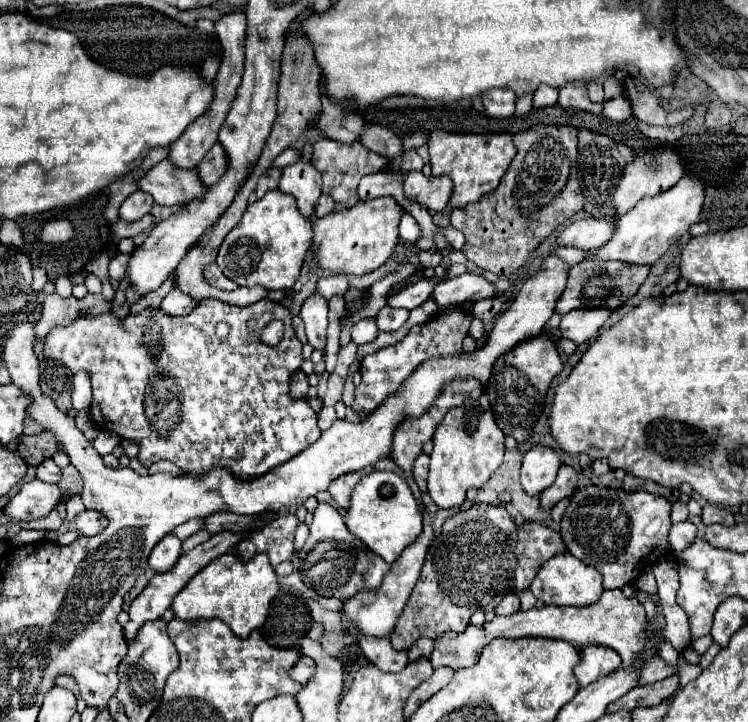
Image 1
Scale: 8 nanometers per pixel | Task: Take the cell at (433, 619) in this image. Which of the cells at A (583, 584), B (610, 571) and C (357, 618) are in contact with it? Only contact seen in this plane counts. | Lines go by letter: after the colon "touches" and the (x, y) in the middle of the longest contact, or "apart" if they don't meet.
A: touches (543, 563)
B: touches (564, 541)
C: touches (413, 587)

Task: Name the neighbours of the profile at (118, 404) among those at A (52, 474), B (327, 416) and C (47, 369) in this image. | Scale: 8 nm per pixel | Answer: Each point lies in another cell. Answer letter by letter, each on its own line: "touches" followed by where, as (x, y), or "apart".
A: apart
B: touches (317, 424)
C: touches (55, 359)

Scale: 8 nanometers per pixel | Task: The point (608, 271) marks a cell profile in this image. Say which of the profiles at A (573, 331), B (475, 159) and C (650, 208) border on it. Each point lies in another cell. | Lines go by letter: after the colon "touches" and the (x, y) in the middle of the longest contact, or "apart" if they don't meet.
A: touches (589, 309)
B: apart
C: touches (618, 260)

